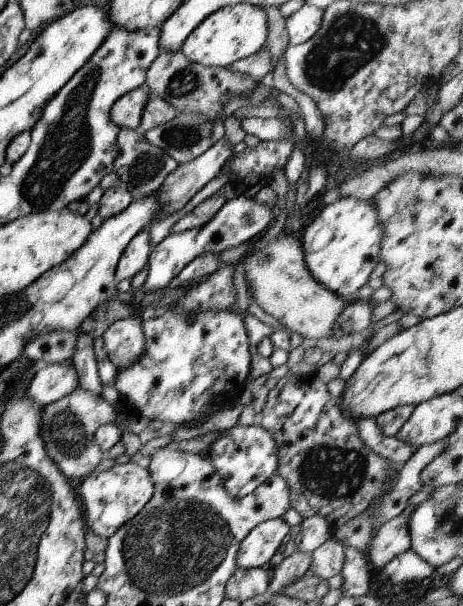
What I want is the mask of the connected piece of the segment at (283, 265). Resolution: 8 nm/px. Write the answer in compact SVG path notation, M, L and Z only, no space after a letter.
M293 237L274 238L263 249L253 251L243 265L244 280L251 293L251 301L267 315L271 315L289 332L302 338L328 338L335 319L346 303L342 297L333 295L321 287L309 275L299 240Z

